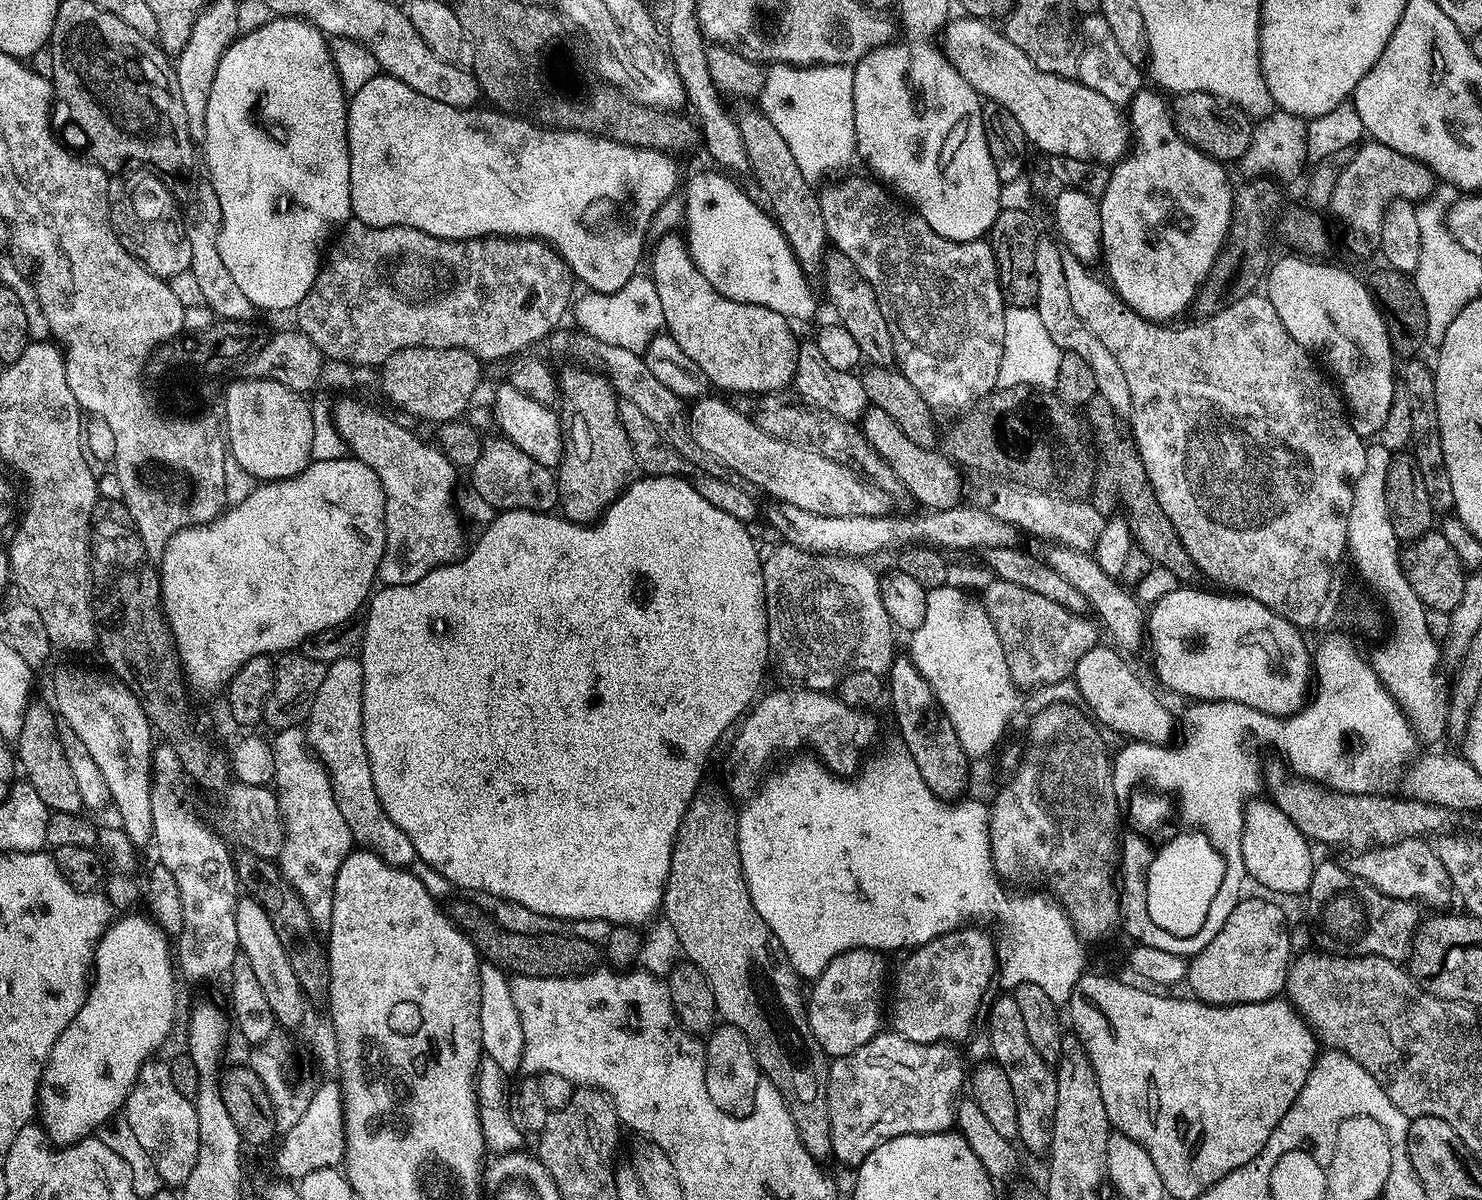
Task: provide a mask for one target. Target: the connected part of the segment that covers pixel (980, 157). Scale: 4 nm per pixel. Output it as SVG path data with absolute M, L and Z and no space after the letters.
M894 42L883 48L875 48L870 54L862 57L854 65L854 126L856 127L856 156L864 159L865 166L873 172L869 173L879 183L891 189L897 197L907 201L927 222L930 230L934 230L934 234L954 242L970 242L987 237L991 233L994 218L998 218L1002 207L1002 201L1000 201L1002 185L998 174L994 171L994 161L990 158L990 150L986 147L984 104L982 97L970 86L970 82L966 82L966 78L962 78L962 74L958 74L958 70L954 70L954 66L945 58L943 51L936 49L935 52L934 49L927 48L924 44Z

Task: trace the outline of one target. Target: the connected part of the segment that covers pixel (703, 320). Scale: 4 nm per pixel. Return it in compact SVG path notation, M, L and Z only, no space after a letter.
M664 236L656 245L651 245L650 260L652 256L652 270L650 277L657 287L659 301L662 302L662 314L664 315L664 328L671 335L675 342L682 348L683 353L687 355L706 374L709 385L713 389L725 388L728 392L752 392L751 394L780 394L785 391L784 388L793 383L796 375L796 350L798 347L798 339L792 333L793 325L782 314L774 314L774 310L770 310L766 306L758 306L757 304L747 304L746 302L734 302L730 298L726 298L722 294L718 294L718 290L714 290L714 286L710 286L710 282L706 282L706 274L702 274L702 270L698 270L695 261L692 260L692 253L688 249L685 237L680 236Z

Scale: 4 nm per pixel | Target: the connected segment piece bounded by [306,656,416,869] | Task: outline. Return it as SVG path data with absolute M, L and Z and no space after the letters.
M356 656L342 658L338 662L327 665L326 678L322 678L322 686L314 697L314 706L306 721L308 742L313 752L320 757L328 775L332 778L334 798L338 802L338 810L342 810L342 818L346 818L346 826L350 826L353 841L361 849L381 856L383 860L395 868L411 869L416 861L414 842L406 838L406 833L398 830L394 822L390 822L386 810L382 810L382 802L378 802L378 794L374 788L374 774L370 772L370 758L366 752L366 742L362 732L362 694L364 693L364 671Z

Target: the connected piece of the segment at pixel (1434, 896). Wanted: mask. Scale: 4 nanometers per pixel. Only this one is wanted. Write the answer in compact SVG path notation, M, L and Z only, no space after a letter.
M1427 839L1398 842L1394 846L1374 848L1351 858L1353 860L1346 864L1348 871L1390 898L1413 902L1425 900L1428 904L1444 904L1453 899L1454 889L1451 878L1446 874L1446 866L1437 858L1435 847Z

